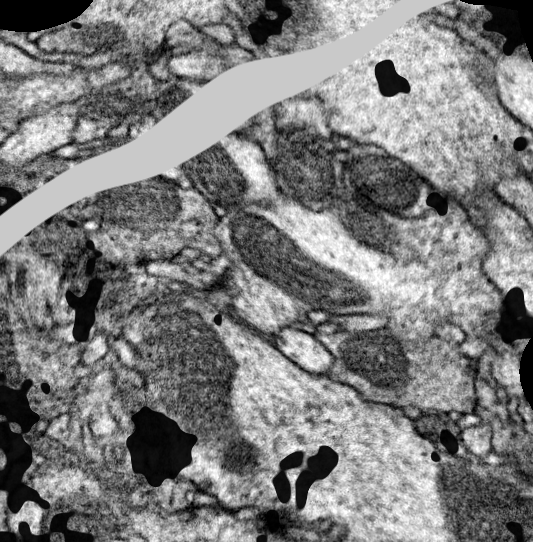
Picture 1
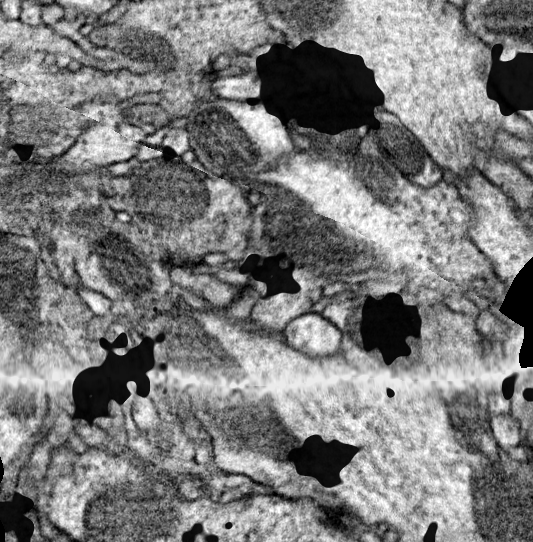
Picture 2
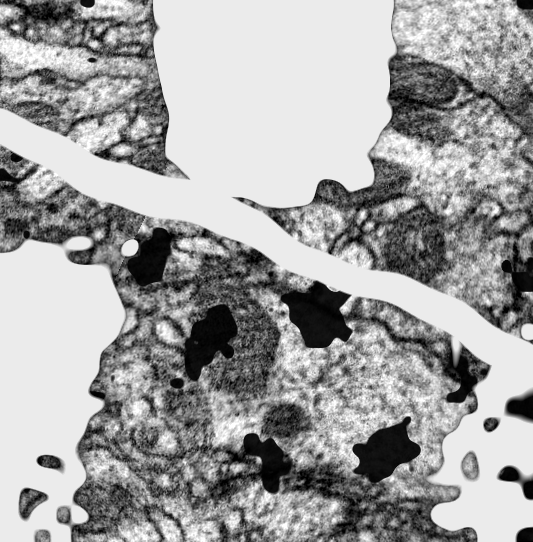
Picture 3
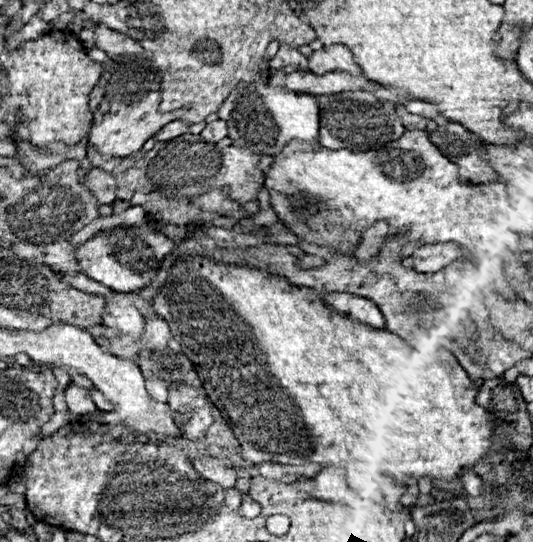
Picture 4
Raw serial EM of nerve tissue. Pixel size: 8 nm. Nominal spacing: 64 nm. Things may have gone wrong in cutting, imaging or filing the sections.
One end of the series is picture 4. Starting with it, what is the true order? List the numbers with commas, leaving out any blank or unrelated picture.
4, 2, 1, 3

